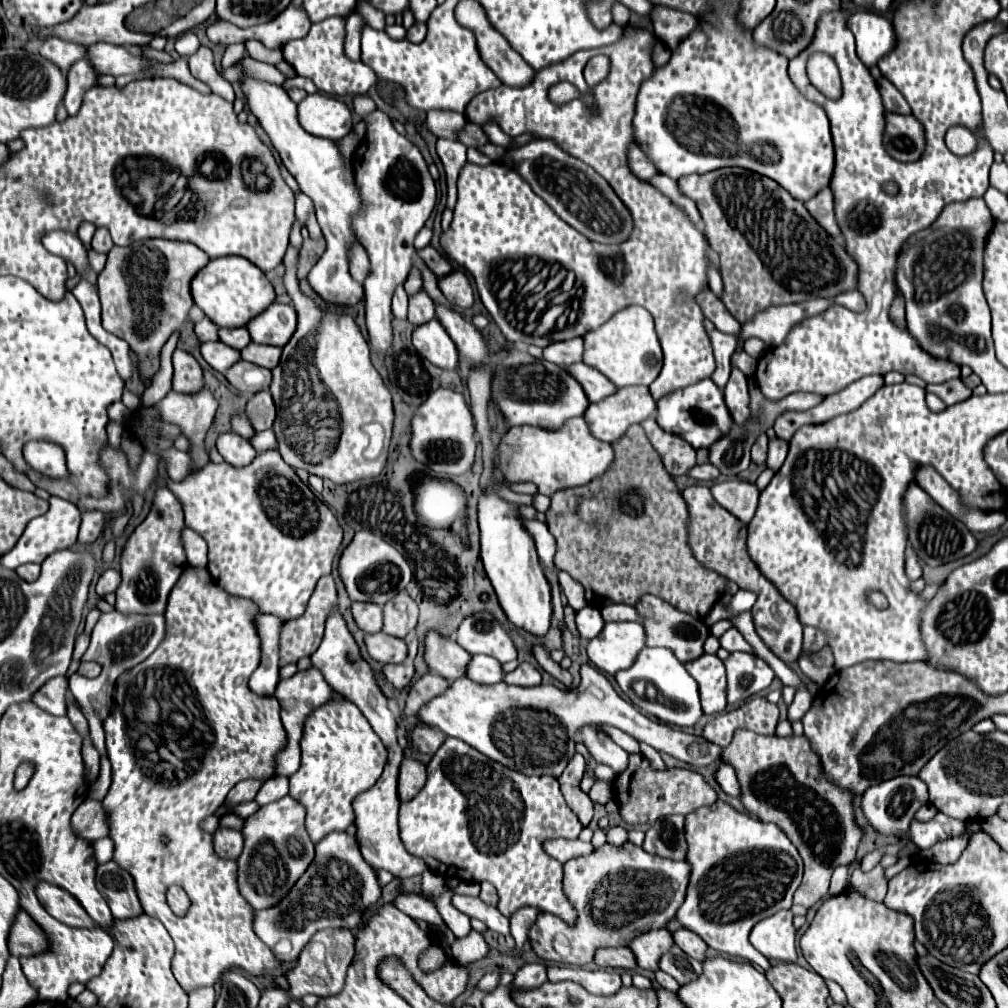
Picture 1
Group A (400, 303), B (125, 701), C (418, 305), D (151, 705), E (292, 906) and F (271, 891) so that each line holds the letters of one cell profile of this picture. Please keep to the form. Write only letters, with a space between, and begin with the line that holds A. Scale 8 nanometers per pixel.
A
B D
C
E
F

